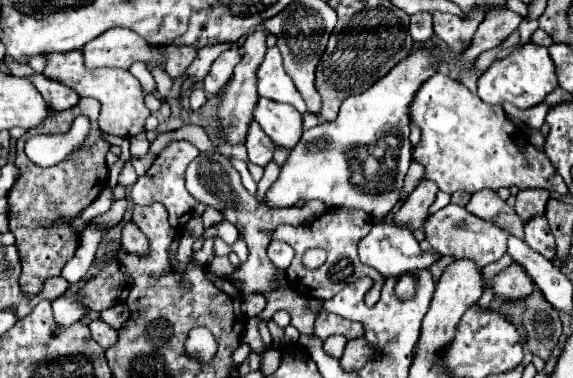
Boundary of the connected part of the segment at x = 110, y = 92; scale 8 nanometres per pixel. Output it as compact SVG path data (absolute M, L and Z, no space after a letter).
M72 50L72 52L44 52L46 58L46 68L44 74L68 88L72 88L80 98L92 96L100 102L100 118L98 126L100 130L122 136L122 138L132 138L138 132L144 132L144 122L150 116L150 110L144 104L144 94L140 88L140 82L122 68L96 68L88 70L82 62L84 54L82 50Z

